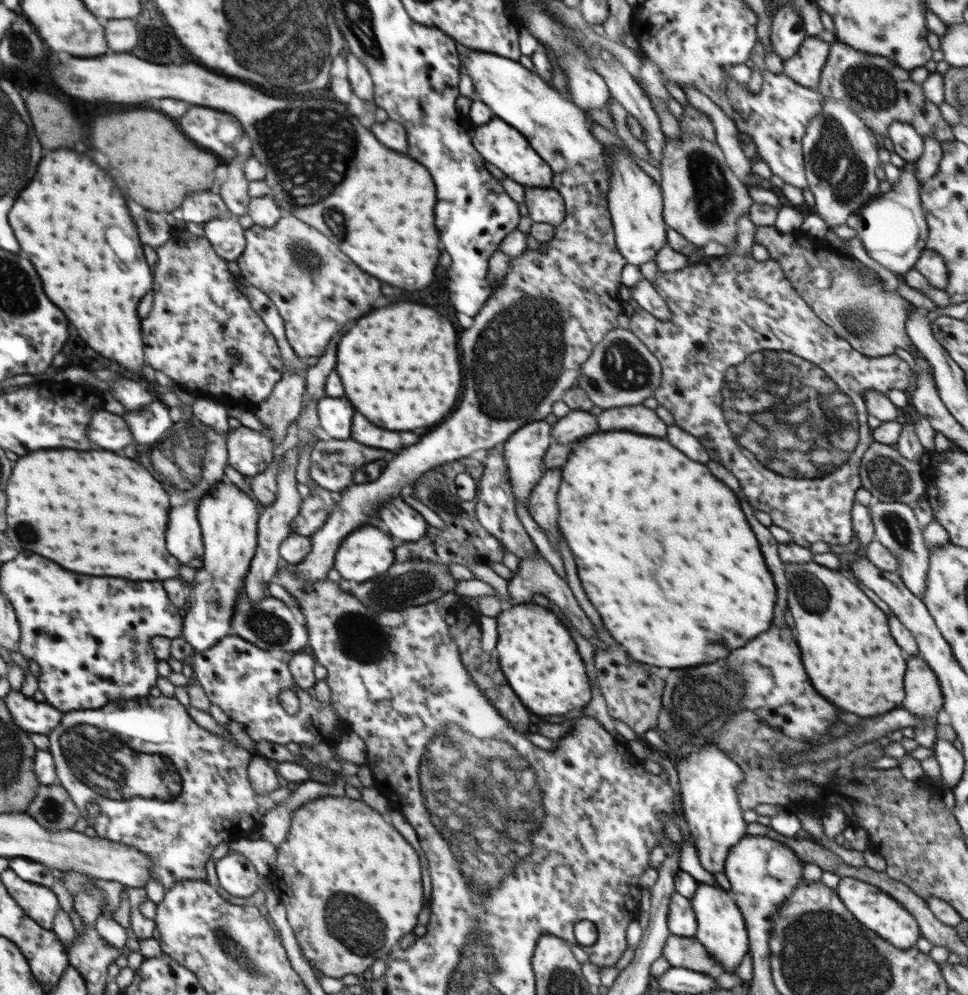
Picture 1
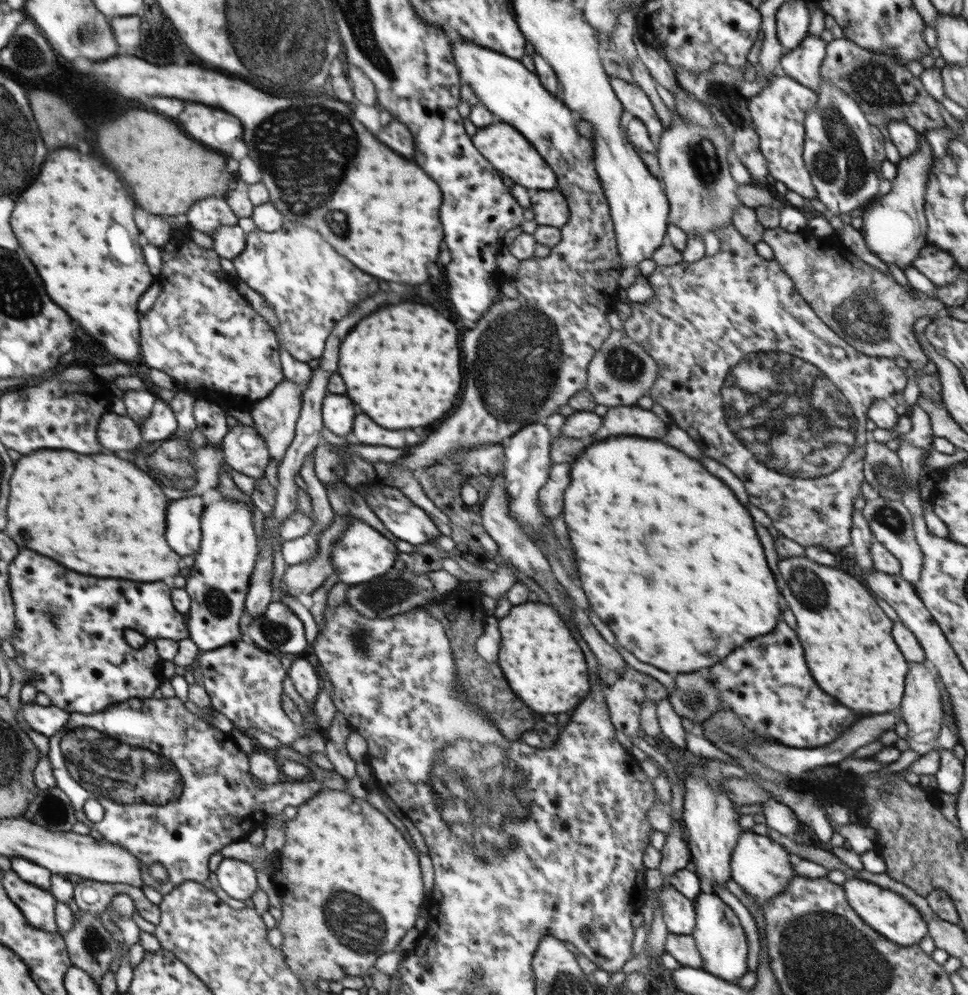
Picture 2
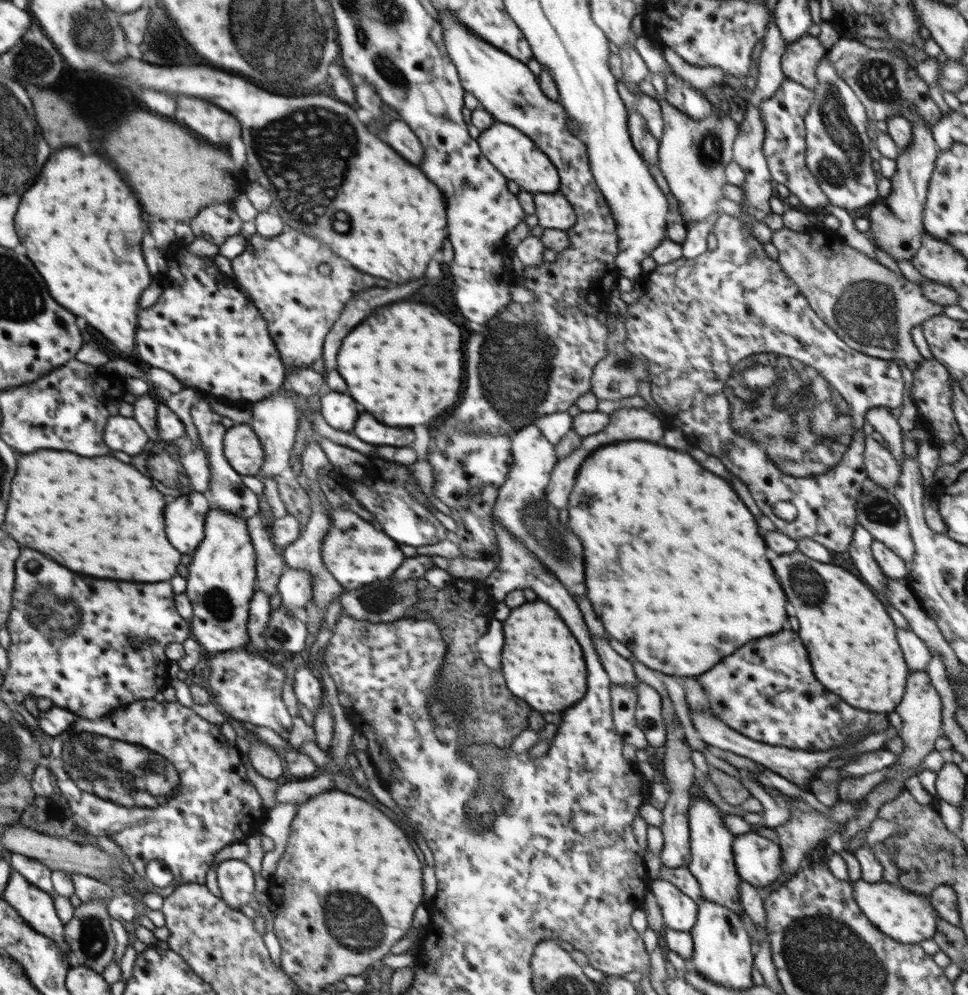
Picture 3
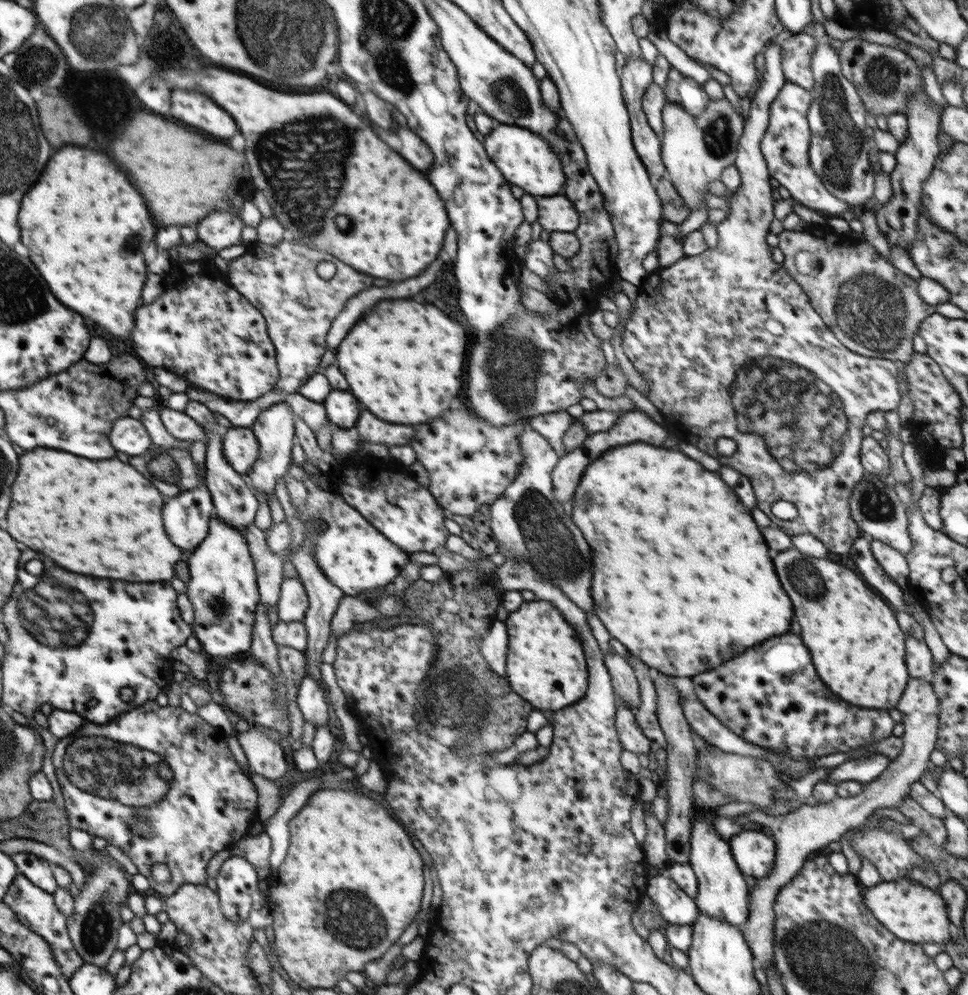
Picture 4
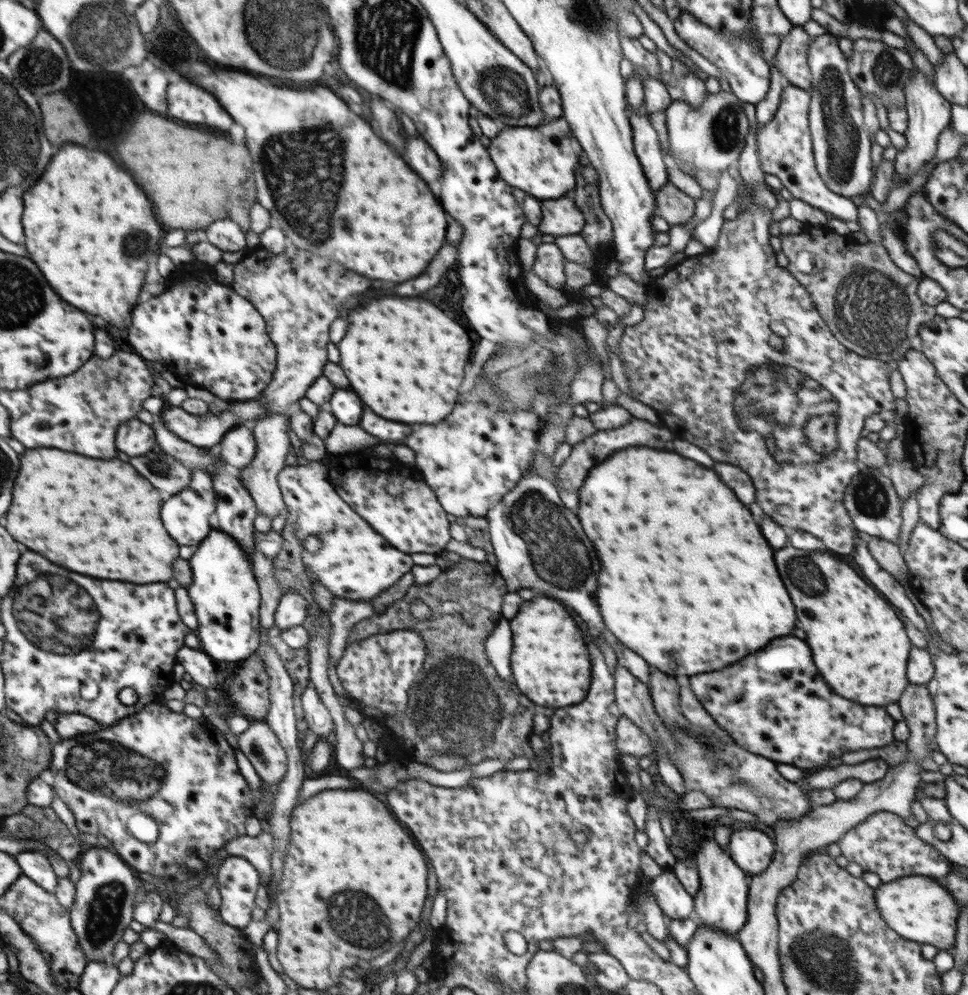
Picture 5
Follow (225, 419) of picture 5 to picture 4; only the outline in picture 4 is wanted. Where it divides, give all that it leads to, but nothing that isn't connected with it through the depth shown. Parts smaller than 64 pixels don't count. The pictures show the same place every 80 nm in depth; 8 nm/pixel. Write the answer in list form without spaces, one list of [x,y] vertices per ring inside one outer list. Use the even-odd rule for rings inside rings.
[[[160,404],[158,406],[160,418],[167,431],[178,440],[207,442],[207,432],[199,422],[196,422],[185,412],[172,410]]]

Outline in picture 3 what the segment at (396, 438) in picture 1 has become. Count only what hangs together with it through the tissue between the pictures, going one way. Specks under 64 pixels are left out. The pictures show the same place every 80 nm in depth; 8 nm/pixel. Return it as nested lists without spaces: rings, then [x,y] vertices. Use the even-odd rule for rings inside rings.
[[[362,414],[356,420],[354,435],[368,444],[378,446],[410,446],[414,432],[410,428],[388,428],[374,420],[370,414]]]

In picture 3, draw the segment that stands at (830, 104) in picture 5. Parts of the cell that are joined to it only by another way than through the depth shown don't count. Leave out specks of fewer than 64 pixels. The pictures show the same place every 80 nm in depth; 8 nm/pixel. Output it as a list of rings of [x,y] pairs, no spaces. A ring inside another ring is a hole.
[[[826,52],[815,68],[815,97],[804,119],[807,132],[805,161],[830,204],[856,210],[879,199],[873,135],[864,105],[831,64]]]

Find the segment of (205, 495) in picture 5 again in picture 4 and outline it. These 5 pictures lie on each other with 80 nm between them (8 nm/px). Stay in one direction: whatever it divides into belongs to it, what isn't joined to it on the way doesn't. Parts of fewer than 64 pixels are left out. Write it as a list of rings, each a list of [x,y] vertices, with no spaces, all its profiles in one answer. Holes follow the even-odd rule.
[[[194,440],[191,442],[189,448],[191,458],[196,465],[196,473],[198,473],[198,486],[187,491],[181,491],[176,498],[172,498],[170,502],[164,504],[162,508],[162,518],[164,518],[164,528],[168,532],[168,538],[182,550],[195,549],[203,540],[209,531],[209,520],[211,519],[212,512],[214,512],[213,500],[211,492],[208,490],[205,481],[206,466],[205,458],[207,445],[201,440]]]

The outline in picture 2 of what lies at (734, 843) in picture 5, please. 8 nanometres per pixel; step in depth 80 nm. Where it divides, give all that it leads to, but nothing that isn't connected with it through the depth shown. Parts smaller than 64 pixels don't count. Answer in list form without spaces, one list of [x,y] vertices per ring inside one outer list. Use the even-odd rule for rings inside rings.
[[[745,831],[738,838],[730,859],[732,880],[737,885],[742,886],[749,895],[752,895],[763,910],[763,904],[773,896],[788,889],[790,882],[797,876],[794,871],[796,861],[795,857],[770,838]]]

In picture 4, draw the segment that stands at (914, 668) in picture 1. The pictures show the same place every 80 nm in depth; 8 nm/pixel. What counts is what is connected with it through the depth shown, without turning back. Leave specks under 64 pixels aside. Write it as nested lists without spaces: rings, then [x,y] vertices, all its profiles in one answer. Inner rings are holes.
[[[909,678],[906,690],[902,693],[895,706],[902,713],[902,724],[905,731],[902,736],[903,749],[894,761],[890,761],[888,768],[873,782],[865,783],[863,789],[851,797],[836,797],[828,804],[801,805],[800,808],[790,811],[783,816],[769,816],[761,810],[746,812],[750,822],[761,824],[770,829],[774,836],[776,848],[774,868],[768,876],[757,880],[754,887],[749,889],[749,915],[742,930],[748,949],[760,966],[768,968],[775,966],[774,934],[775,912],[773,909],[775,896],[786,884],[798,875],[801,866],[815,852],[831,842],[840,841],[842,835],[866,823],[874,811],[881,808],[894,809],[902,805],[909,796],[910,785],[918,782],[926,770],[931,766],[930,754],[936,748],[939,729],[939,698],[932,688],[930,679]]]

